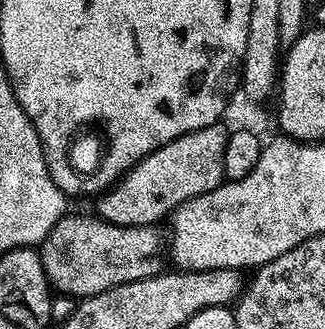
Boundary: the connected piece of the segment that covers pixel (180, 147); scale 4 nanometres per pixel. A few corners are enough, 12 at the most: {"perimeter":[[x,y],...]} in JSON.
{"perimeter":[[223,121],[186,132],[95,199],[114,226],[156,226],[225,181]]}

